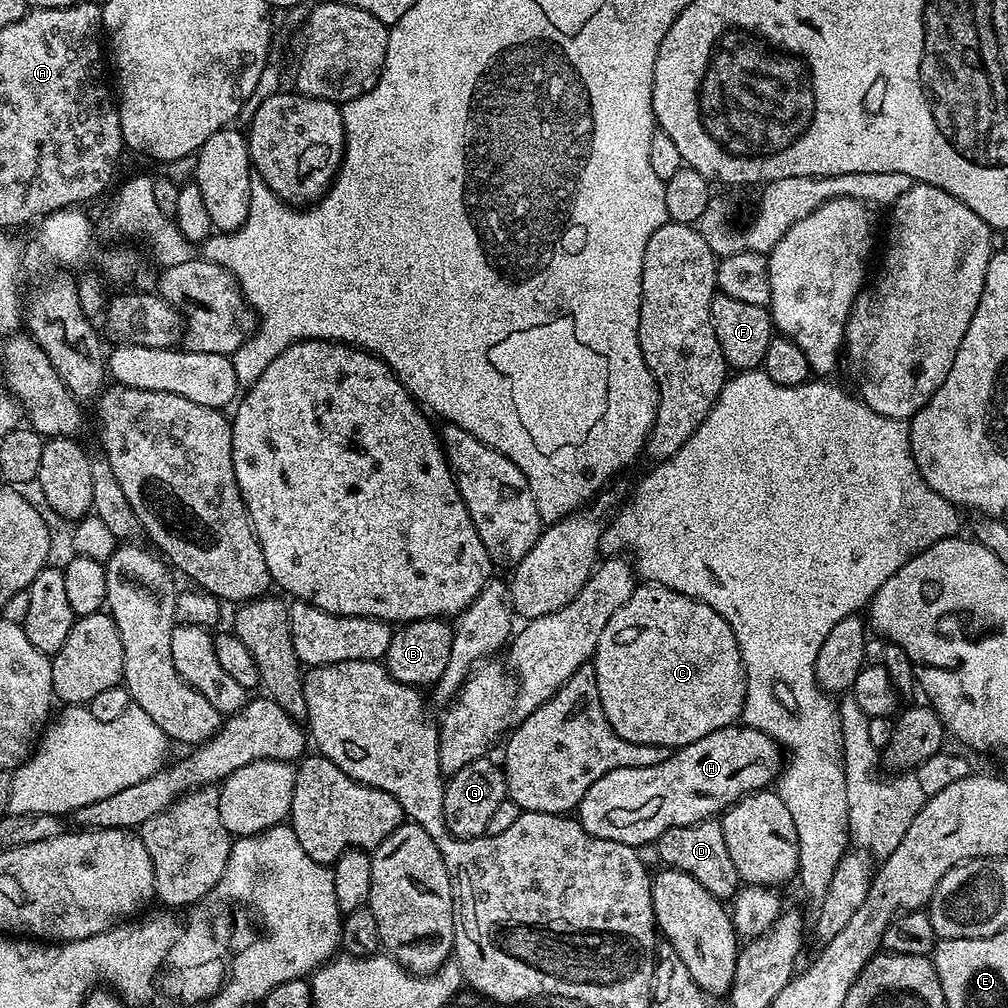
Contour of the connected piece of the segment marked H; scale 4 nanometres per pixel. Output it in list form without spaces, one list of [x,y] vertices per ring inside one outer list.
[[[733,726],[714,730],[698,742],[690,742],[684,748],[677,748],[670,758],[658,762],[658,766],[638,766],[610,770],[582,798],[578,809],[580,824],[591,836],[606,838],[610,842],[622,842],[633,846],[651,845],[666,830],[674,826],[701,824],[703,820],[719,817],[728,811],[732,804],[737,804],[743,796],[751,792],[763,792],[768,784],[777,779],[782,771],[782,749],[775,740],[766,734],[747,726]]]

